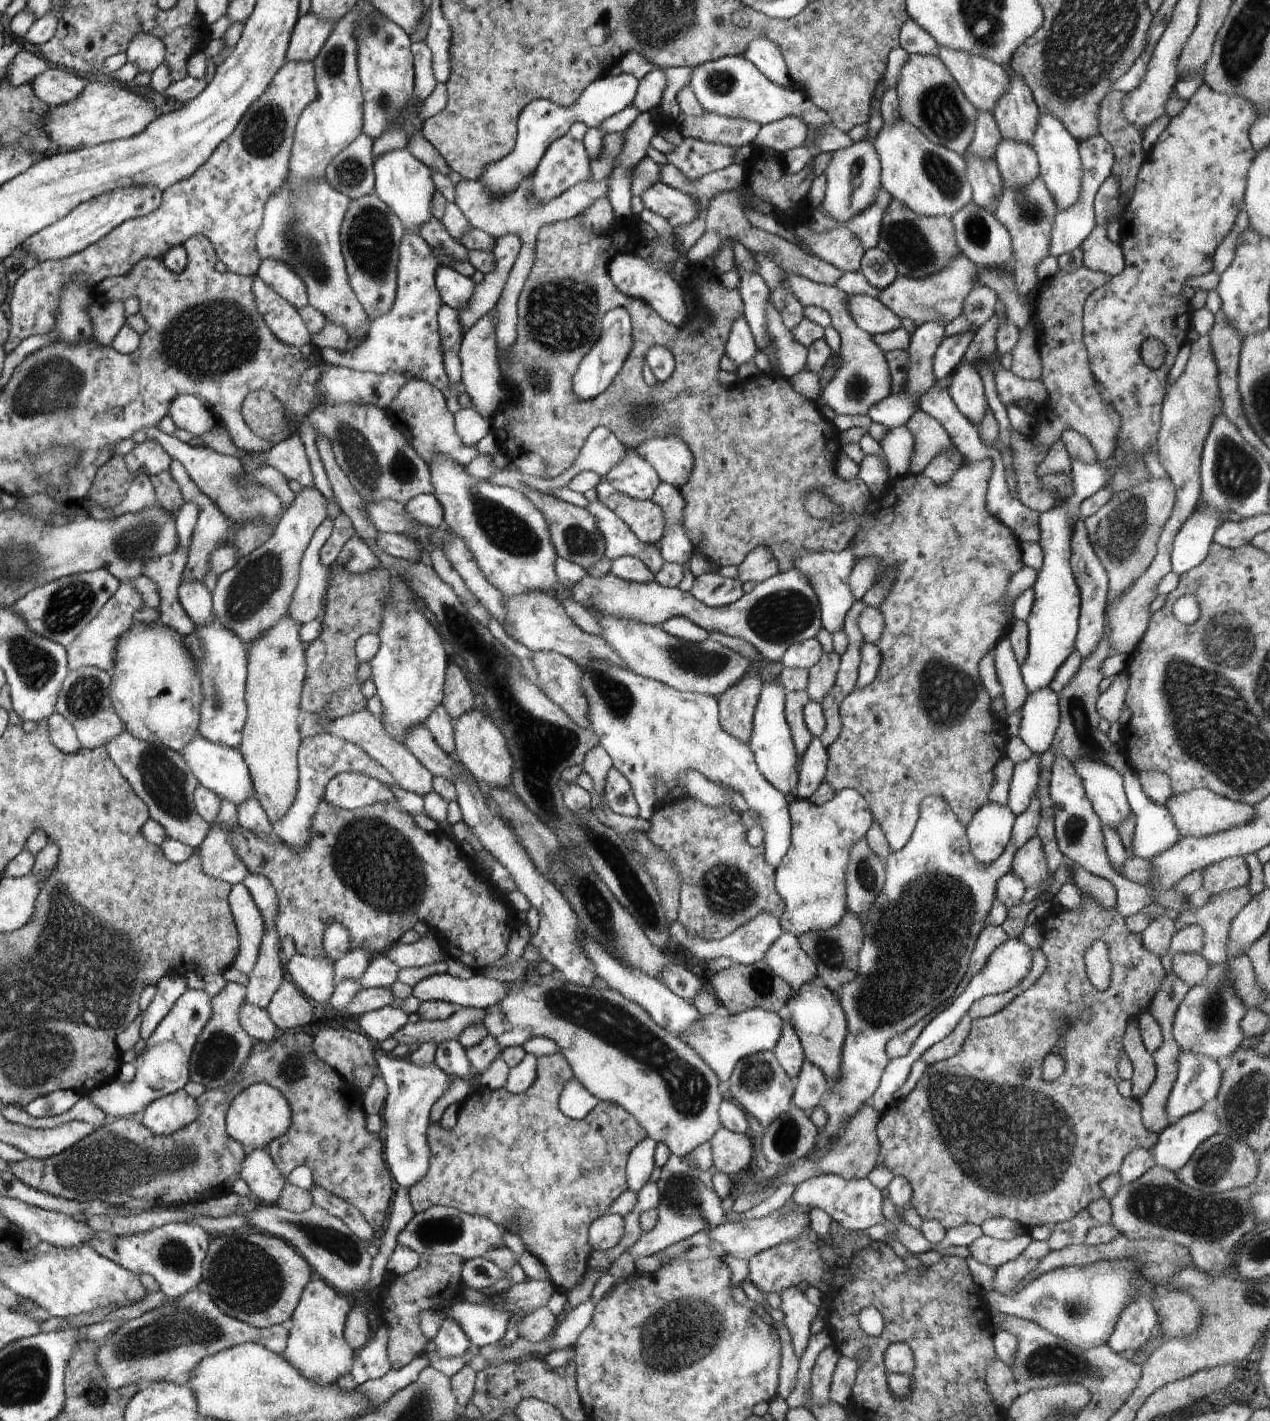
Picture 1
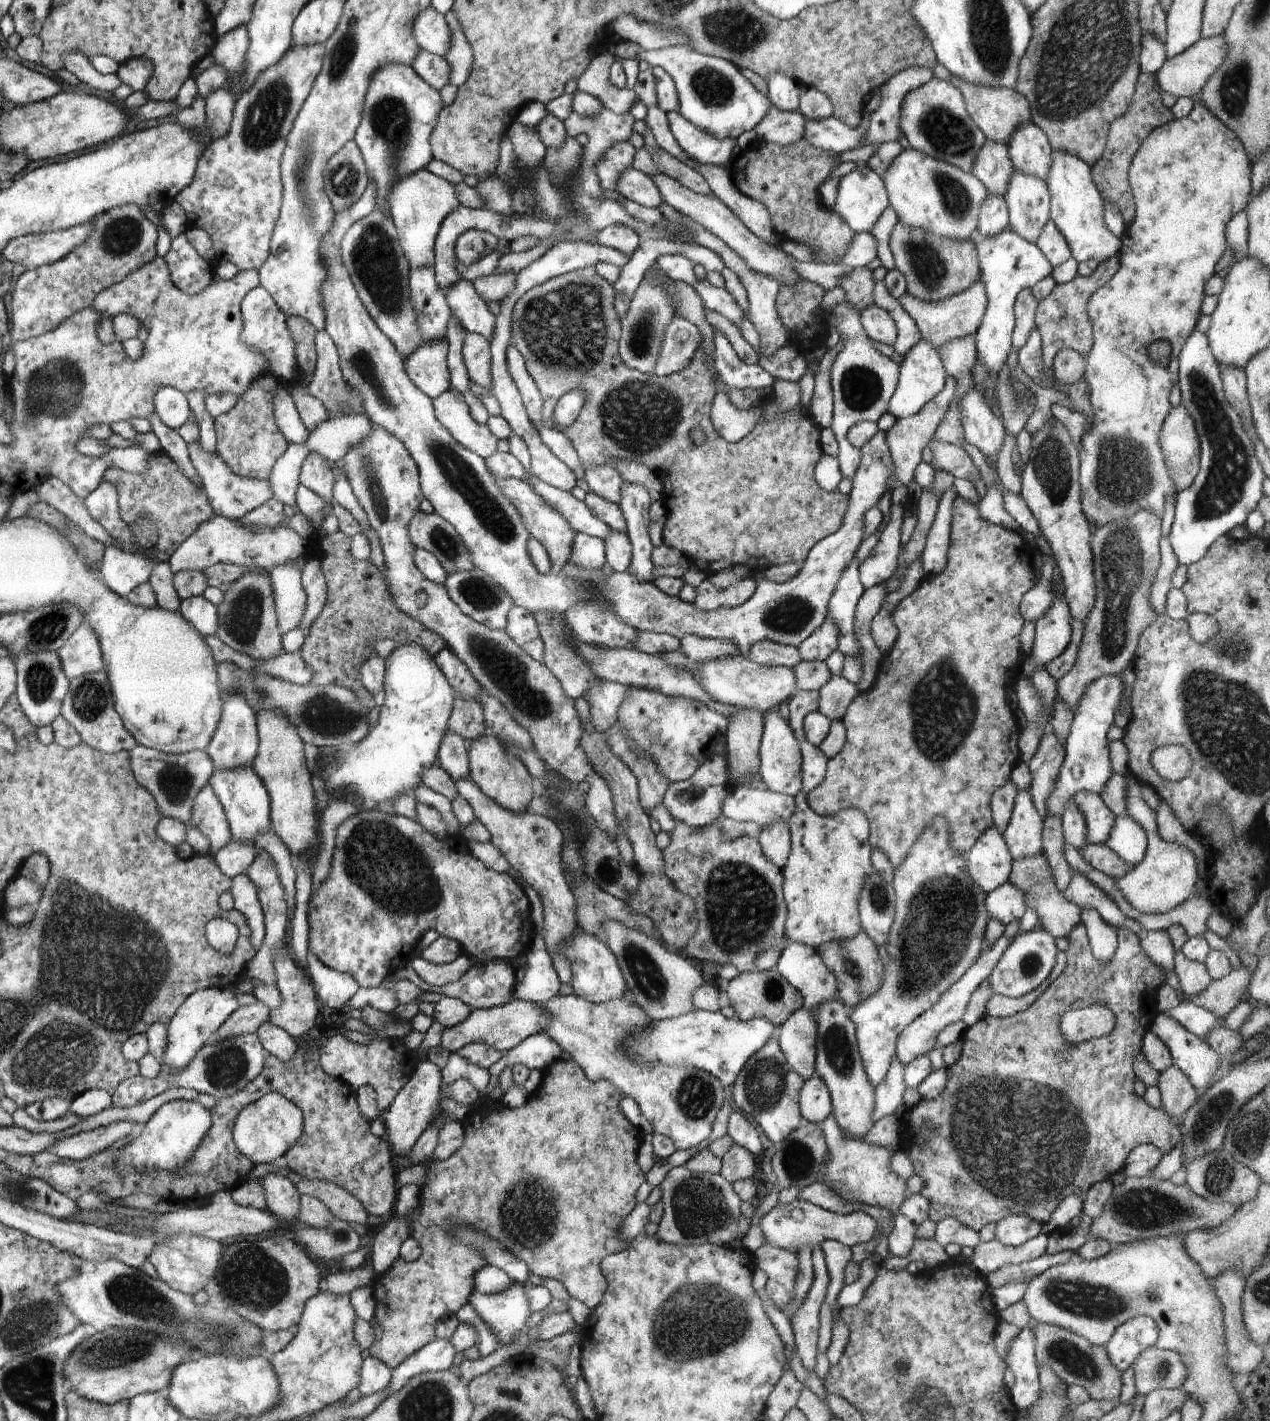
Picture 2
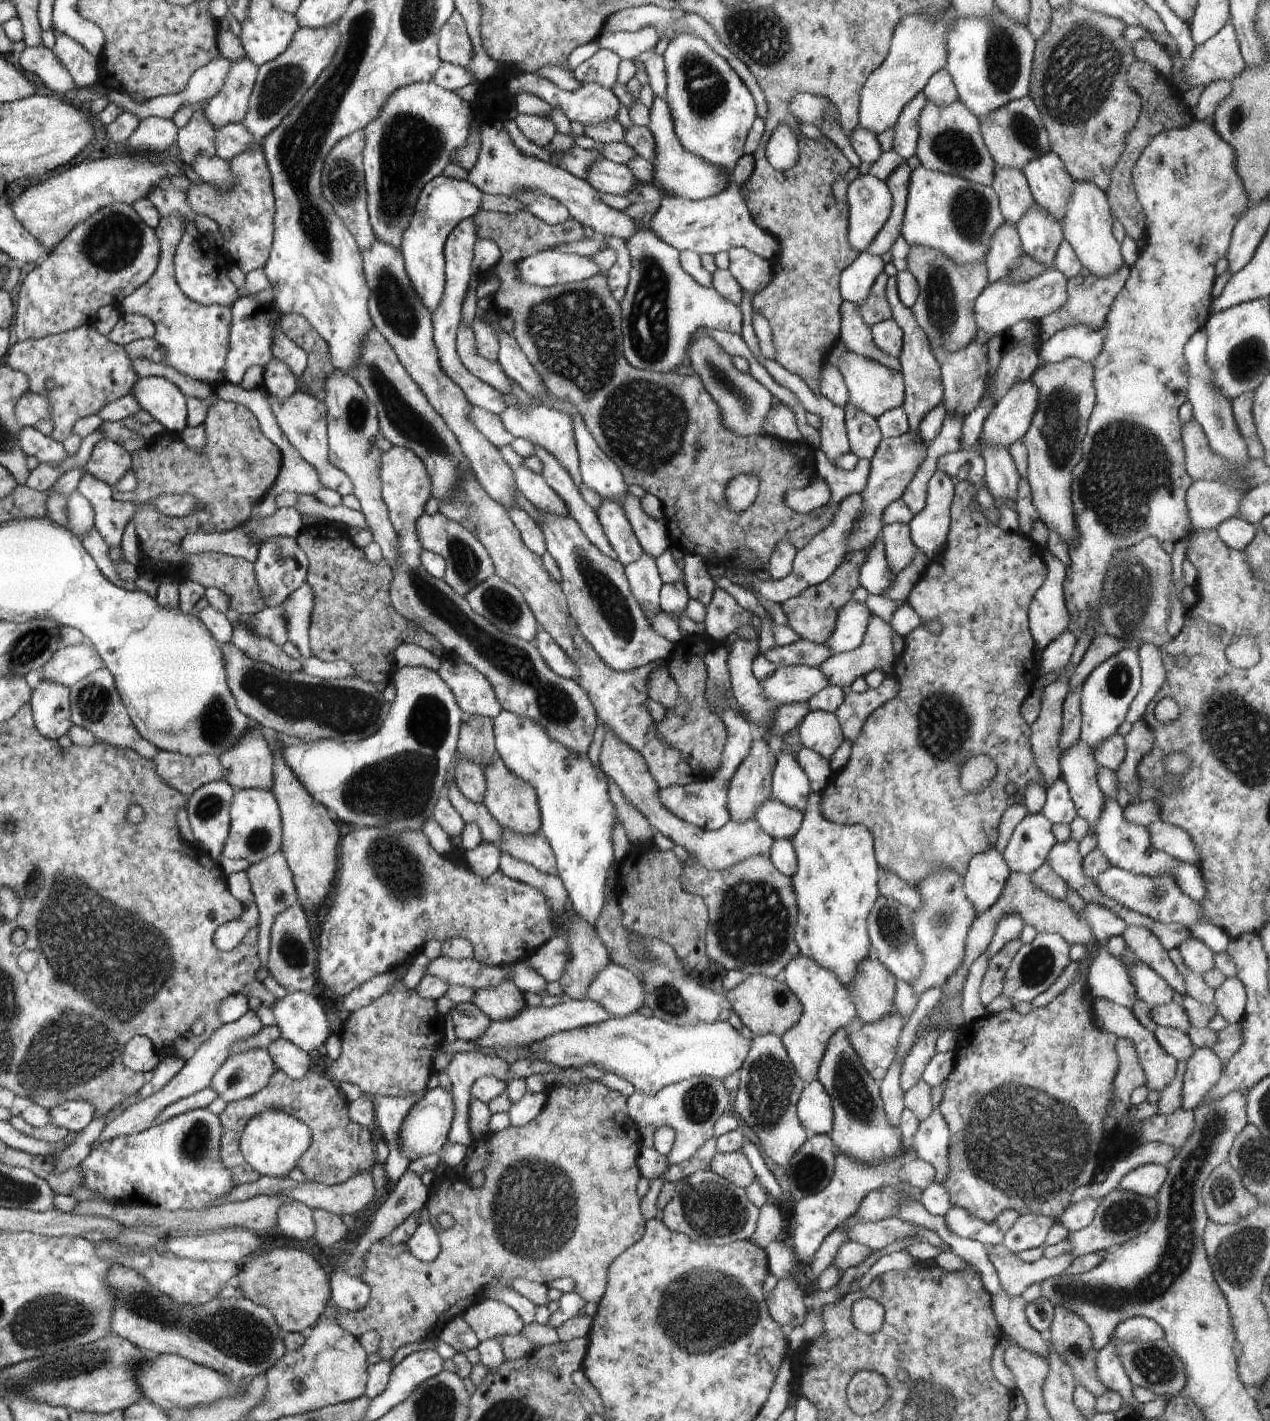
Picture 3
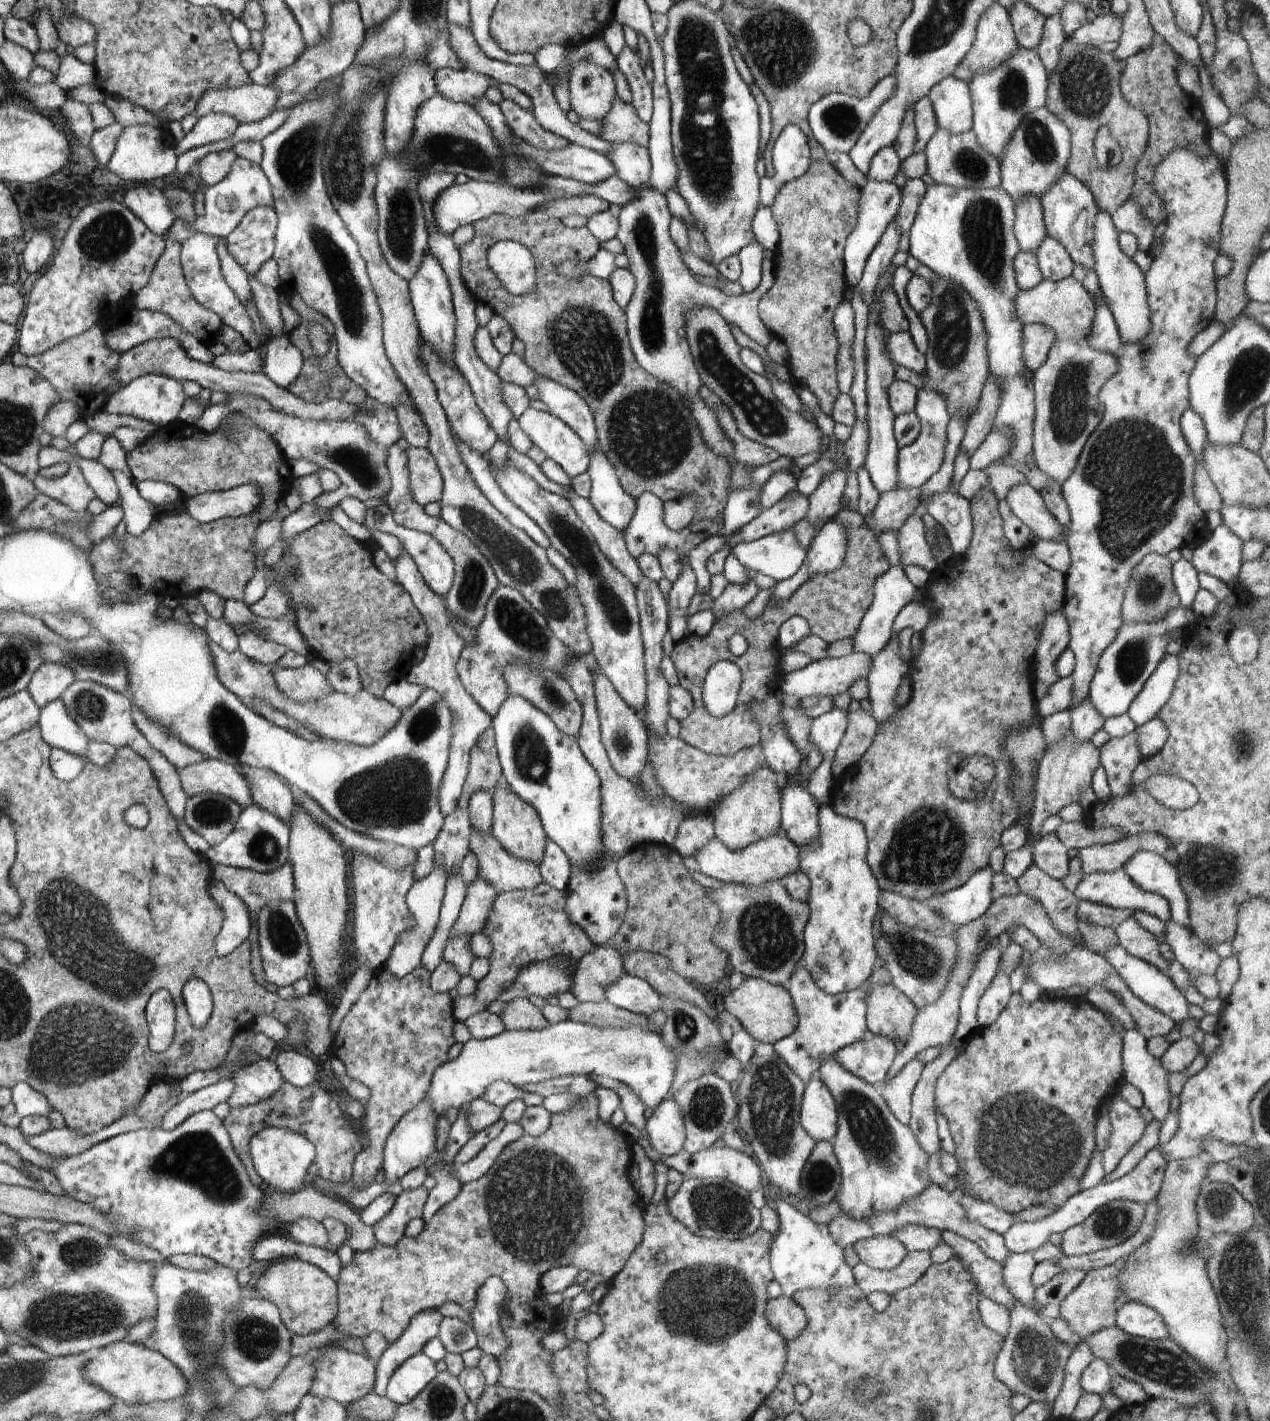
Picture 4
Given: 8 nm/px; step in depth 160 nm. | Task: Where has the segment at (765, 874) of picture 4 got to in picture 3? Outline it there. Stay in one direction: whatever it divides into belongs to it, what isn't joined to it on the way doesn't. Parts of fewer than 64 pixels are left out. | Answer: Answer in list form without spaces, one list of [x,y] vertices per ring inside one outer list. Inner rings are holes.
[[[610,732],[604,734],[604,744],[600,752],[600,769],[614,780],[624,793],[624,797],[648,820],[653,830],[660,832],[678,846],[682,846],[696,858],[697,862],[700,862],[701,866],[704,866],[705,870],[728,870],[730,866],[750,856],[770,857],[770,848],[774,840],[762,830],[755,819],[744,820],[744,822],[734,822],[730,819],[719,830],[702,831],[670,814],[658,800],[660,789],[648,772],[644,758],[640,758],[640,754],[630,750],[630,746],[622,744]]]

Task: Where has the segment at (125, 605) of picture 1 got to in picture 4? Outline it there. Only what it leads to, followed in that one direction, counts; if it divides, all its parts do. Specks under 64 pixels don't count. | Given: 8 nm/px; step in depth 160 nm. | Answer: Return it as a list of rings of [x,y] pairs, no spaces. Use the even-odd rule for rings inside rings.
[[[44,662],[34,672],[27,690],[40,710],[44,708],[44,704],[61,698],[66,688],[75,681],[76,674],[70,670],[70,666],[58,662]]]

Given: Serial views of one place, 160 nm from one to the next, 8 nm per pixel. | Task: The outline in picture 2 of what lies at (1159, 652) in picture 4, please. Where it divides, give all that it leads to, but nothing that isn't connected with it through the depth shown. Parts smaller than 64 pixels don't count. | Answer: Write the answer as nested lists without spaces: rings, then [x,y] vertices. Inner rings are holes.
[[[1123,671],[1116,675],[1104,675],[1100,678],[1094,679],[1082,693],[1079,698],[1077,707],[1075,708],[1074,719],[1071,722],[1071,729],[1065,740],[1065,759],[1062,763],[1056,786],[1051,792],[1047,800],[1047,816],[1063,818],[1070,799],[1078,791],[1090,791],[1092,793],[1100,794],[1104,784],[1112,778],[1115,774],[1111,767],[1109,759],[1109,740],[1107,737],[1110,727],[1115,724],[1115,714],[1117,708],[1123,700],[1123,693],[1125,692],[1125,682],[1123,681]]]

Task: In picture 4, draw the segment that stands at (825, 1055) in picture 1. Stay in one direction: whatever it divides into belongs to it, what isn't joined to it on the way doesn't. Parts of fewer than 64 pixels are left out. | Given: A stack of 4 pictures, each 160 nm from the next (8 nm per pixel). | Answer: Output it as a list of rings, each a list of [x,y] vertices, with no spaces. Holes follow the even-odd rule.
[[[834,1056],[819,1071],[837,1108],[837,1132],[831,1144],[841,1171],[842,1190],[837,1200],[842,1213],[862,1220],[896,1210],[906,1200],[918,1198],[932,1185],[926,1174],[929,1156],[920,1148],[909,1126],[898,1122],[877,1086],[844,1070]]]

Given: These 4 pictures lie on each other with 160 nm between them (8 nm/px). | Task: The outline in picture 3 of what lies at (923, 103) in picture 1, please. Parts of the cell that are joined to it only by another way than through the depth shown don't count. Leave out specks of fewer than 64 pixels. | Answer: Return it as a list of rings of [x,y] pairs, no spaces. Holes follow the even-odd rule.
[[[926,100],[926,106],[918,118],[918,126],[915,155],[923,166],[990,187],[994,180],[995,163],[982,140],[978,119],[960,100],[948,106],[938,106],[936,102]]]

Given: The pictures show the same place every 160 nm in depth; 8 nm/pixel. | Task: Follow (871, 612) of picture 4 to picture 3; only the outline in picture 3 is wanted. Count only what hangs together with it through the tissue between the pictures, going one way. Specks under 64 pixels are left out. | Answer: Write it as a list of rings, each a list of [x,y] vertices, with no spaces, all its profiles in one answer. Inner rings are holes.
[[[880,537],[870,546],[858,578],[867,585],[870,594],[877,596],[882,596],[894,582],[896,575],[886,562],[884,542]],[[854,598],[846,602],[836,614],[838,618],[834,622],[834,632],[824,642],[824,646],[828,646],[826,650],[835,655],[858,649],[866,635],[866,624],[871,615],[865,604],[860,604]]]

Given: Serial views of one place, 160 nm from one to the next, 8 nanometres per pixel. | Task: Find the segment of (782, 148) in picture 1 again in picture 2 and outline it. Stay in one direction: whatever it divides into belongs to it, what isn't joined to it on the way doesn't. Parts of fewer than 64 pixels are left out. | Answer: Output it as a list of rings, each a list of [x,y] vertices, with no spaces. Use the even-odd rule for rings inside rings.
[[[768,109],[765,117],[752,130],[735,138],[735,144],[742,151],[757,146],[758,141],[788,146],[803,142],[804,131],[805,116],[802,113]]]

